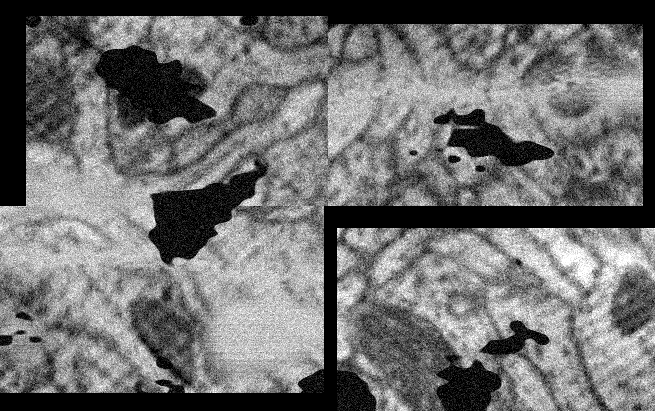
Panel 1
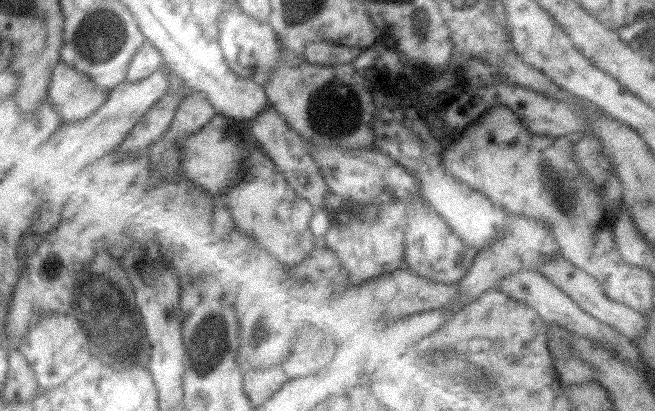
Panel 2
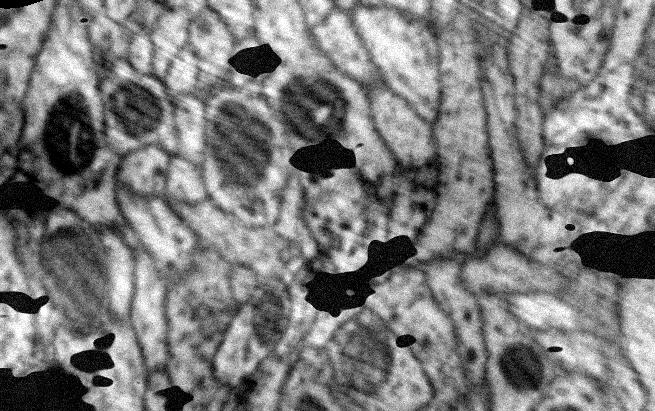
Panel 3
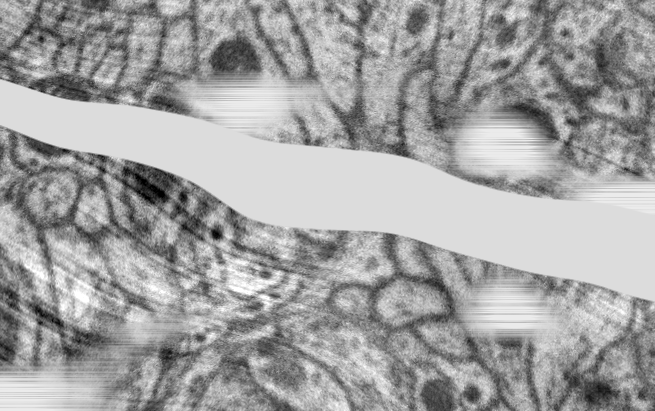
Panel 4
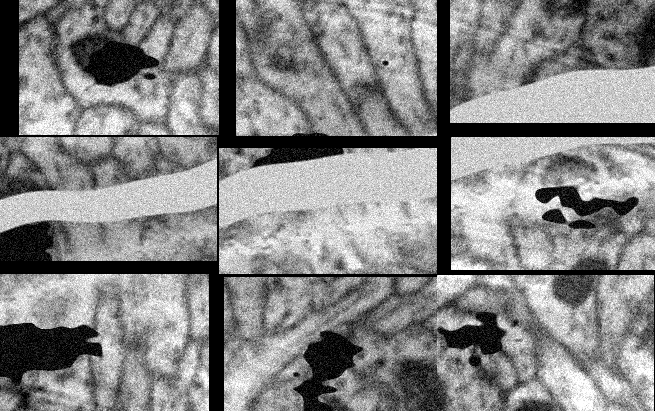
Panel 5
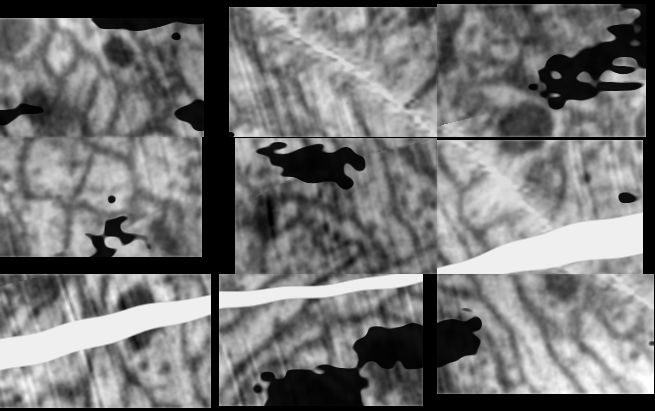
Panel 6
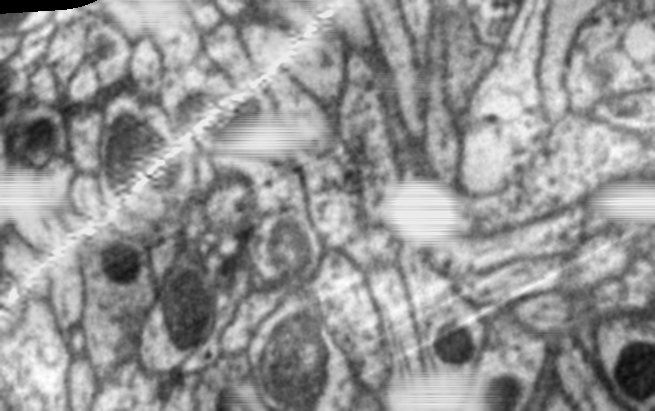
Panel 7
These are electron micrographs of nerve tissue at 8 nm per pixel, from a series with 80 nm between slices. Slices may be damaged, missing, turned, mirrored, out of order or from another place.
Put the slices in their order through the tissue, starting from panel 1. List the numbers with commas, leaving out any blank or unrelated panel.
1, 2, 6, 5, 4, 3, 7

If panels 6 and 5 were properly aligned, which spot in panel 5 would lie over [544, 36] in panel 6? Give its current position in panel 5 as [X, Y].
[598, 12]

